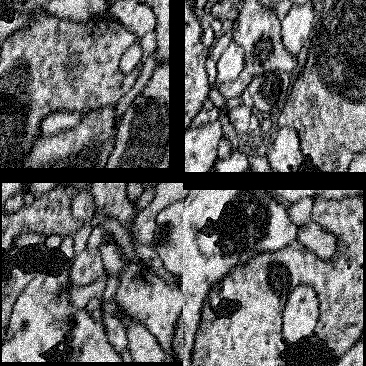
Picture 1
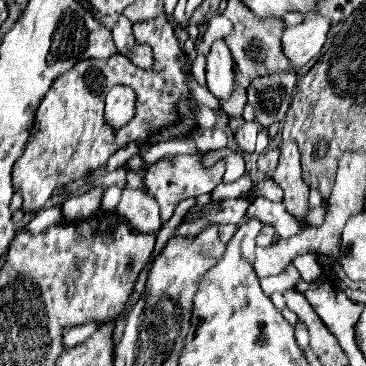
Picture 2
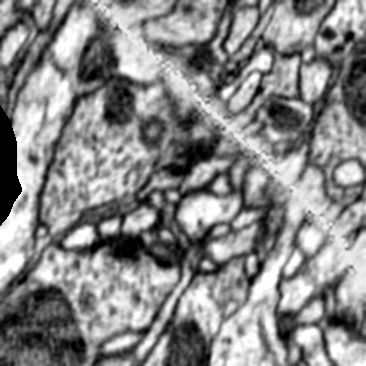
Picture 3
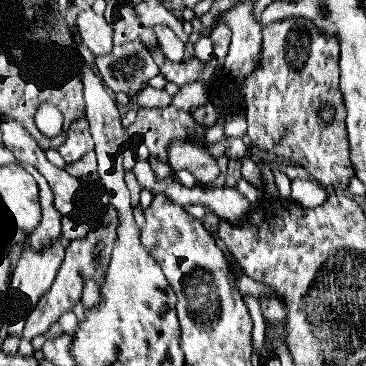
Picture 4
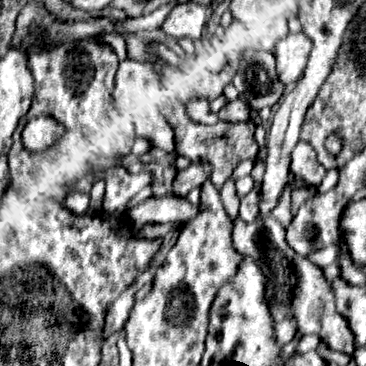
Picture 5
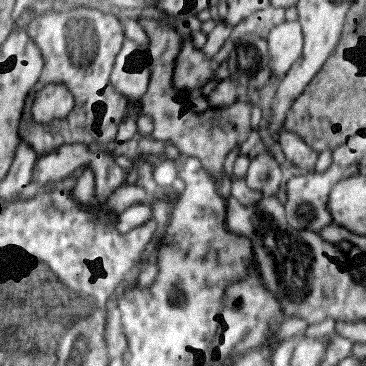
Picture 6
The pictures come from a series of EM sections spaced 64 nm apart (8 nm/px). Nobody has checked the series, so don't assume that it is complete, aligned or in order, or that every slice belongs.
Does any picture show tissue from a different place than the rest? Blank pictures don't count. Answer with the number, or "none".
none

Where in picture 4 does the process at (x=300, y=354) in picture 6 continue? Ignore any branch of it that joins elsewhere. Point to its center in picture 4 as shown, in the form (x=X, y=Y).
(x=58, y=350)

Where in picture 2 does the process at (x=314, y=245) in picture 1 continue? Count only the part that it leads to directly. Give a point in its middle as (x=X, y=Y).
(x=143, y=56)

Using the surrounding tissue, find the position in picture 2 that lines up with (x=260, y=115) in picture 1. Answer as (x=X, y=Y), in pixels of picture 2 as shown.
(x=266, y=134)

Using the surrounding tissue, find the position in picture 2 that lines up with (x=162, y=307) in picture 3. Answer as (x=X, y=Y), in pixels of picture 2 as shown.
(x=134, y=280)

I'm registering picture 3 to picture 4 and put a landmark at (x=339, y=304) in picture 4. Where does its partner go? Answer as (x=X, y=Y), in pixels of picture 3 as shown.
(x=50, y=345)

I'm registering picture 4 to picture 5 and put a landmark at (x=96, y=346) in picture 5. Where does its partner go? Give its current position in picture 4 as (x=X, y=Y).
(x=282, y=331)

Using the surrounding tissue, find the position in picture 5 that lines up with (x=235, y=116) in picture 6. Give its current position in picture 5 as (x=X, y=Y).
(x=245, y=128)

